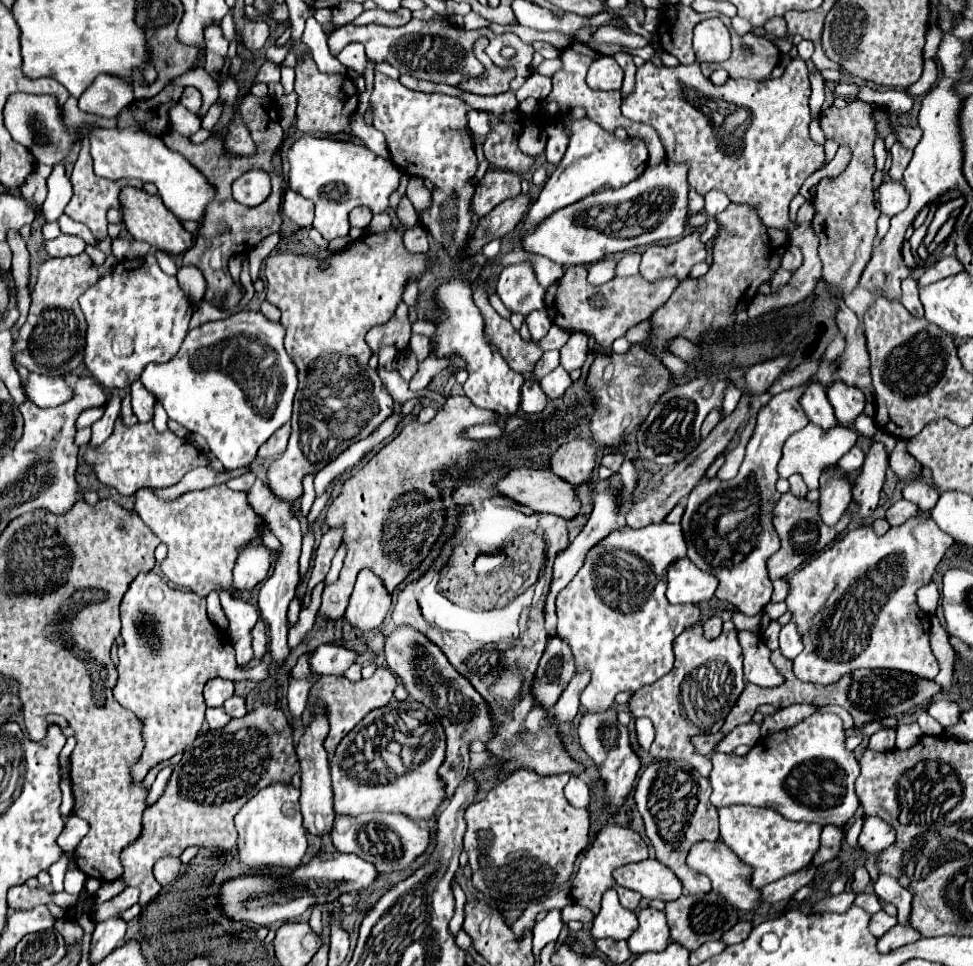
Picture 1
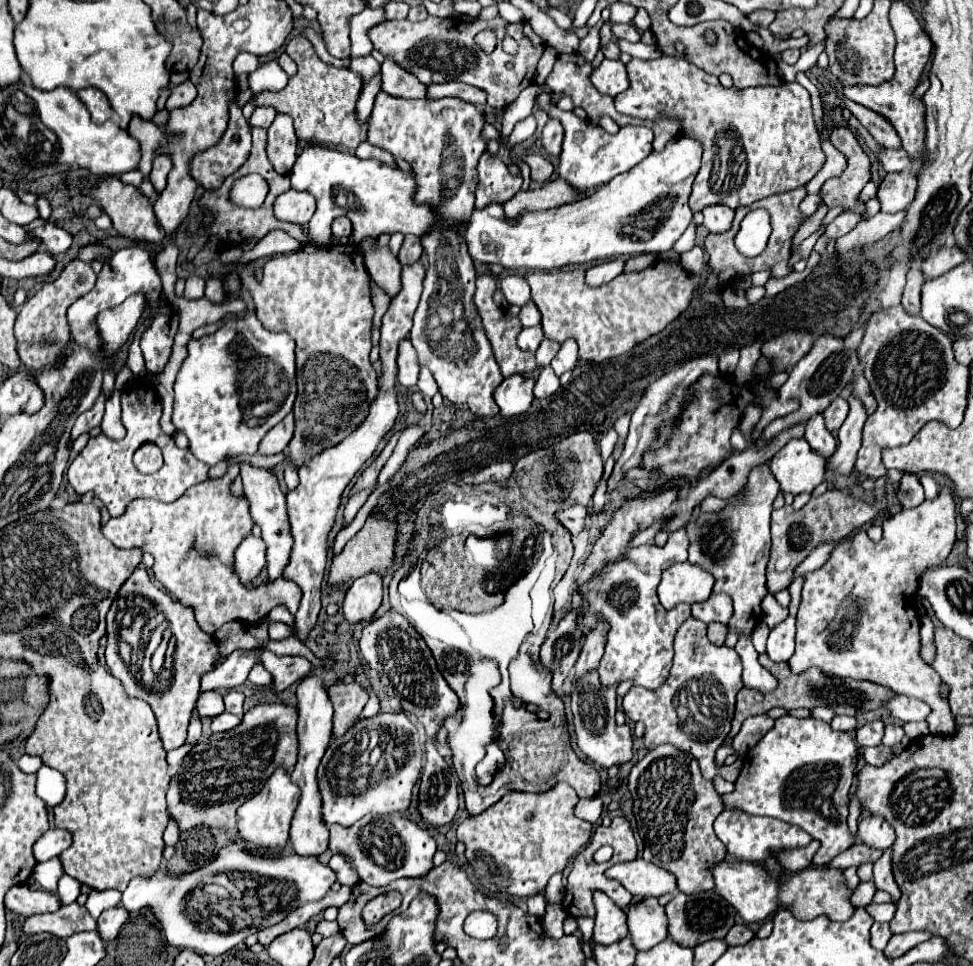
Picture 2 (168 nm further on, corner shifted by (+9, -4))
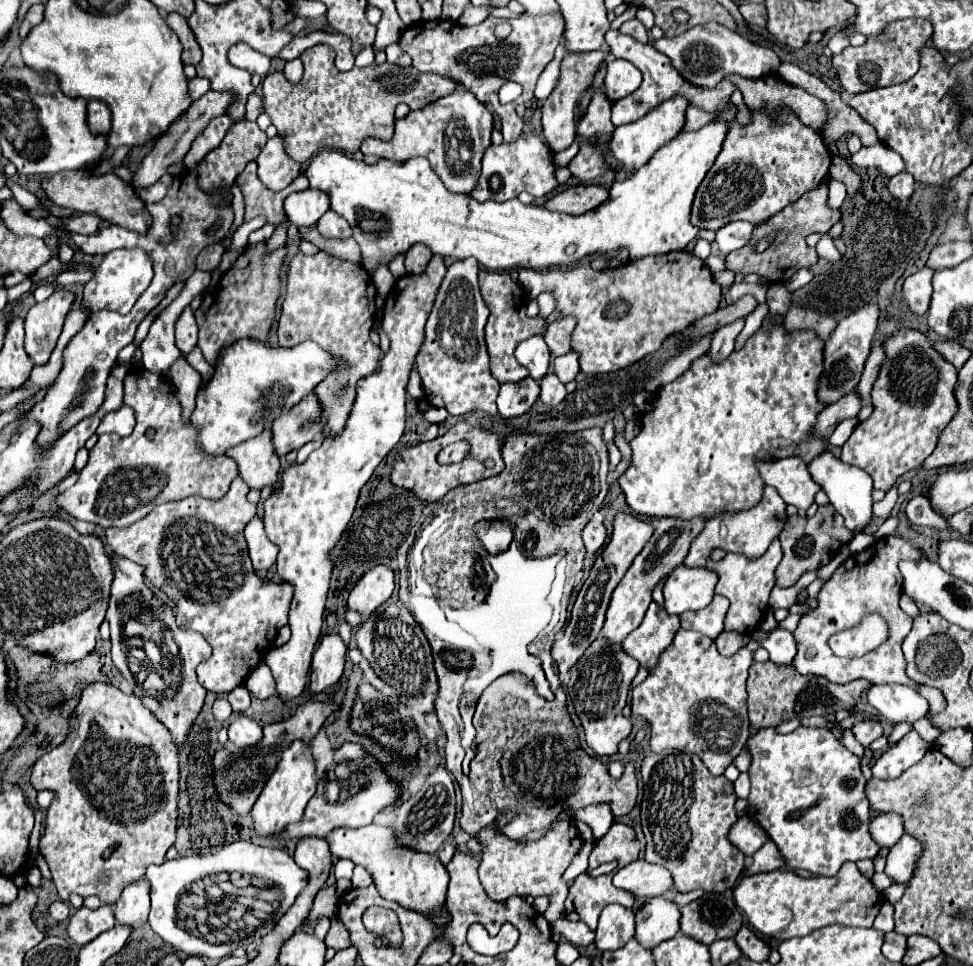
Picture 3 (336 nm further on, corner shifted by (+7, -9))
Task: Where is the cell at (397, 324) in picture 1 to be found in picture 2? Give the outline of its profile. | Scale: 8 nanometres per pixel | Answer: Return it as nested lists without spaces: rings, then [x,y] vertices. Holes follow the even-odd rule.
[[[373,282],[373,304],[375,304],[375,318],[373,318],[373,328],[379,328],[381,326],[381,318],[383,314],[387,312],[389,304],[391,304],[391,298]]]

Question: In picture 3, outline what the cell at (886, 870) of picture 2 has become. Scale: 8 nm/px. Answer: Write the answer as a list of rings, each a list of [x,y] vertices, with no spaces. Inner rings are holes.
[[[905,833],[897,845],[891,847],[889,855],[887,855],[887,867],[885,871],[889,871],[889,875],[893,875],[895,883],[905,883],[911,879],[919,857],[923,855],[923,841],[919,841],[915,835]]]

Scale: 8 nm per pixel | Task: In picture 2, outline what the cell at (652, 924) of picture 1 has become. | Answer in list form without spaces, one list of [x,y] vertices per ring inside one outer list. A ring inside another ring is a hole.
[[[645,898],[627,910],[629,936],[637,950],[651,950],[667,938],[667,918],[655,898]]]

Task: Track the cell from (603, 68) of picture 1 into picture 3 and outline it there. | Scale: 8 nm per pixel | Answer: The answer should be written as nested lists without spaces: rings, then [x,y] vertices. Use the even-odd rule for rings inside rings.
[[[613,59],[607,65],[605,89],[611,101],[619,101],[631,95],[635,89],[639,89],[639,85],[641,85],[641,71],[633,63],[625,59]]]

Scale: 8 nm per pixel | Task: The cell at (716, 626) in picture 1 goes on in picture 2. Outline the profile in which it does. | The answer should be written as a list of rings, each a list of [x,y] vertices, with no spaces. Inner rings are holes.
[[[711,622],[711,624],[707,626],[707,638],[709,638],[713,644],[717,644],[717,646],[721,646],[721,644],[723,644],[725,634],[727,634],[727,626],[725,626],[725,624]]]

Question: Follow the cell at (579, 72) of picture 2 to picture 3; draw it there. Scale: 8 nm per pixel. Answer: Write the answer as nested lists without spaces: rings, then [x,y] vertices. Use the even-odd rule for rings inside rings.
[[[689,107],[687,109],[687,121],[685,121],[685,127],[683,131],[697,131],[699,127],[703,127],[705,123],[713,121],[717,113],[711,113],[711,111],[705,111],[701,107]]]

